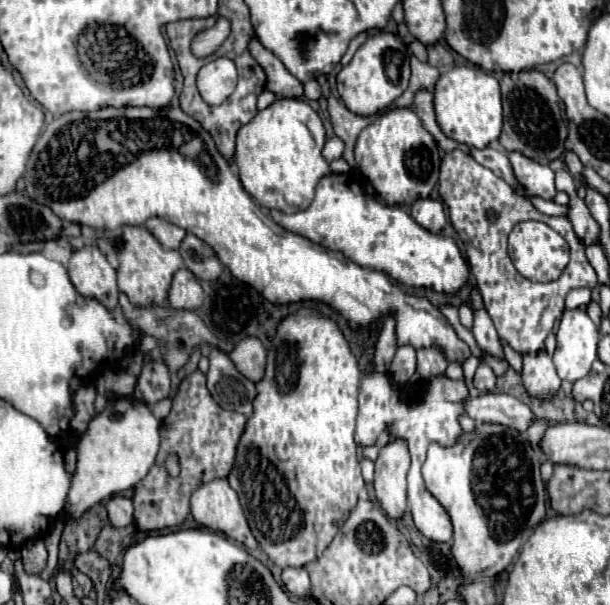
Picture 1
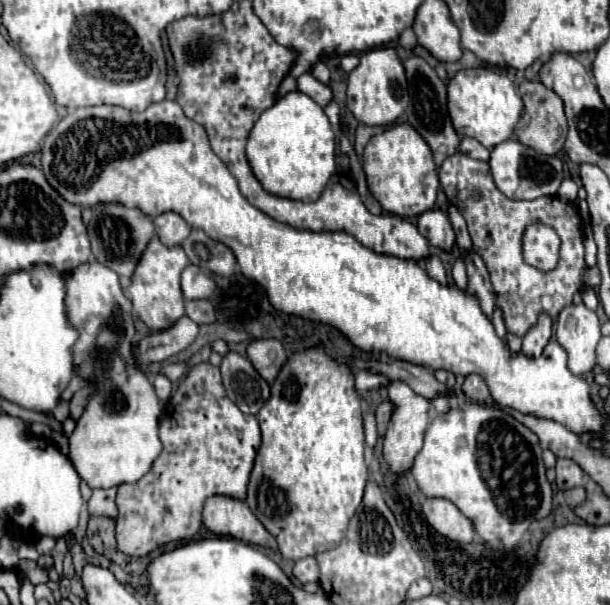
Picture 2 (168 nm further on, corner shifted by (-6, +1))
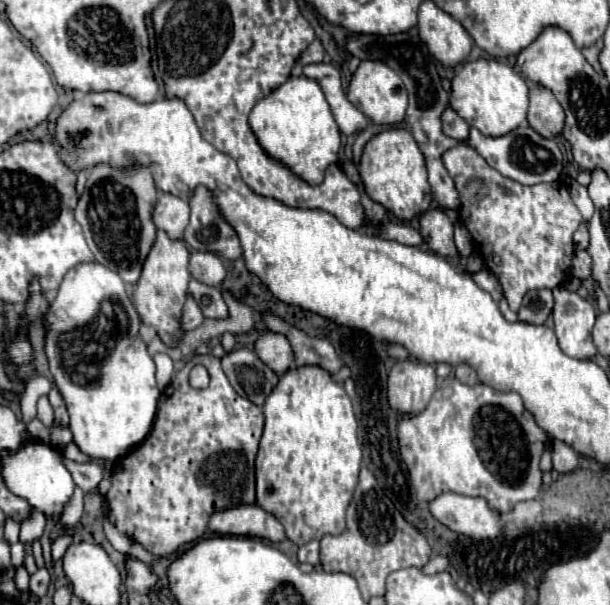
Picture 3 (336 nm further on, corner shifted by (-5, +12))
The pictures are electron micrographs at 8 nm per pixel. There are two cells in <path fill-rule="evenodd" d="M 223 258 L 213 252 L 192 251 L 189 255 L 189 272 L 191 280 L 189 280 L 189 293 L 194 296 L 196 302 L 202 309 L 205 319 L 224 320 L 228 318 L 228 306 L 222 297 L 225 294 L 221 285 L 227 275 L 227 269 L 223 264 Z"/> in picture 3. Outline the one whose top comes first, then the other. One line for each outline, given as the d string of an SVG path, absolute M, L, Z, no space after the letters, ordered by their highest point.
M192 251L189 255L190 275L207 286L221 287L227 275L223 261L213 252Z
M196 278L189 280L189 293L194 296L202 309L205 319L224 320L228 318L228 306L222 297L225 294L222 287L212 287L203 284Z

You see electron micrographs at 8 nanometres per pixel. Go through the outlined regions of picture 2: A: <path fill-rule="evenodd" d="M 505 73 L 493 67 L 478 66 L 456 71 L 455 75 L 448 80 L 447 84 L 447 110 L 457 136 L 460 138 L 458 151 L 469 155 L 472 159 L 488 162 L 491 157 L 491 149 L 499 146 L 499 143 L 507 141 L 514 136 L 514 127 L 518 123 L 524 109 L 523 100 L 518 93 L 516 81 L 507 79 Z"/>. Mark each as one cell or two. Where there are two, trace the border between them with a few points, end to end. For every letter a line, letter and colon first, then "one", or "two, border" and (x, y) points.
A: two, border (460, 138), (472, 137), (490, 150)

